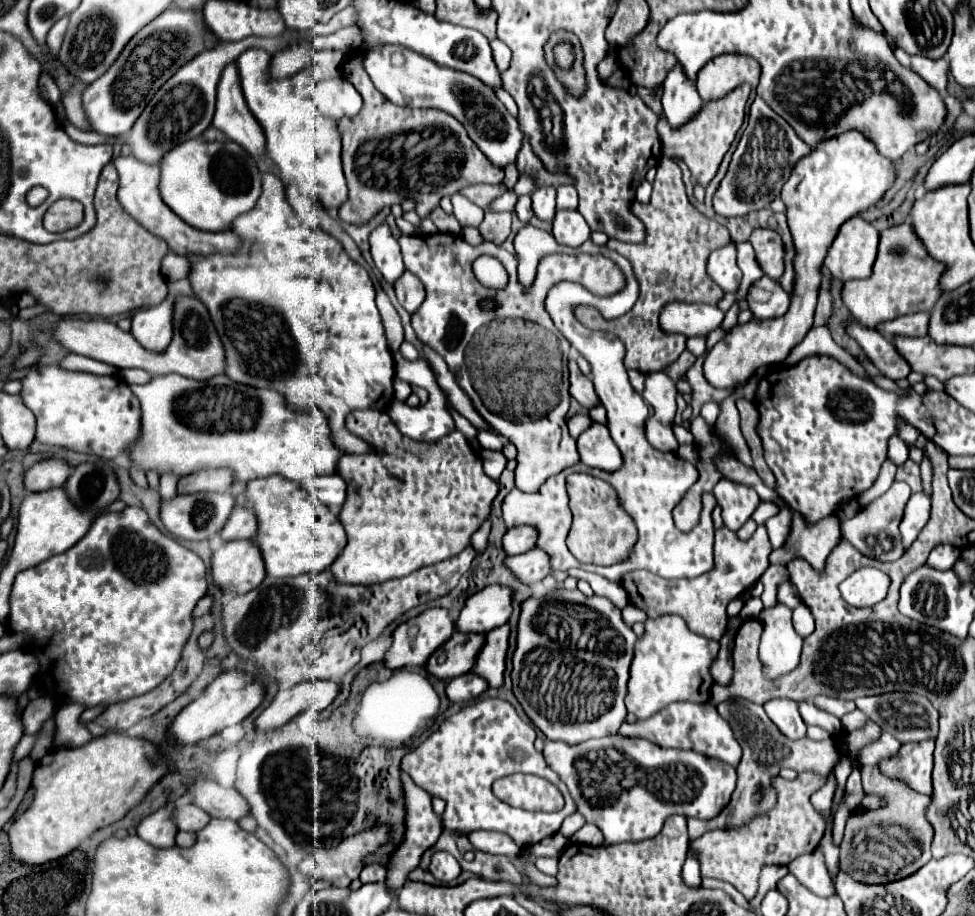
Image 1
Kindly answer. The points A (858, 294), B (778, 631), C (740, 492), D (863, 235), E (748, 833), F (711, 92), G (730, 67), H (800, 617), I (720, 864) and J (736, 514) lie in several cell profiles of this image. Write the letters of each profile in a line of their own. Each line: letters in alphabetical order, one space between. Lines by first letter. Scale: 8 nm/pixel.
A
B
C J
D
E I
F G
H

